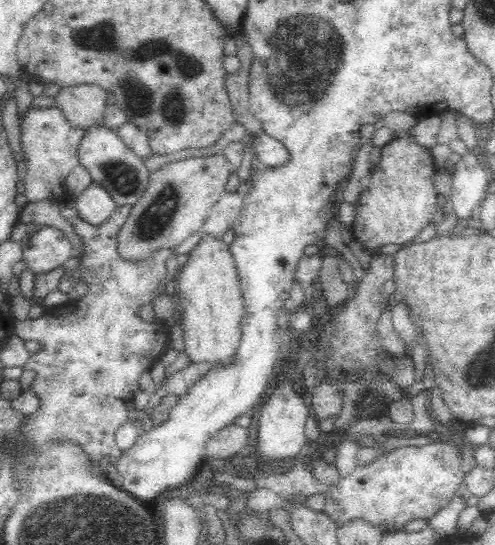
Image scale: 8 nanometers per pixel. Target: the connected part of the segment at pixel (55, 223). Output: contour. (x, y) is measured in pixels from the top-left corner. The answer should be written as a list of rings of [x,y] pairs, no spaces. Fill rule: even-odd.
[[[44,199],[27,203],[21,208],[19,222],[36,223],[43,226],[50,226],[64,232],[64,235],[71,240],[71,255],[76,259],[81,259],[86,251],[86,242],[84,238],[76,232],[73,222],[66,220],[60,212],[60,202],[57,200]]]

